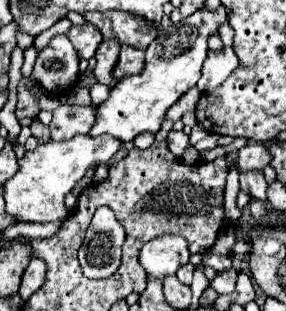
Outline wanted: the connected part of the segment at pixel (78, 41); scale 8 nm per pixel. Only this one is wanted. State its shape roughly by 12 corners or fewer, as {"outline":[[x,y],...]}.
{"outline":[[90,23],[72,27],[66,35],[78,57],[94,57],[102,33]]}

